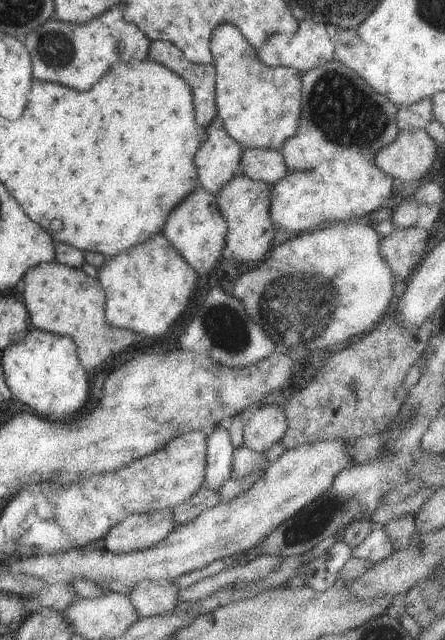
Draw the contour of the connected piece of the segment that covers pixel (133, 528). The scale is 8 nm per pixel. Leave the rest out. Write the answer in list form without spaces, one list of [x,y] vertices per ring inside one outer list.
[[[173,509],[129,515],[109,529],[104,537],[104,548],[114,553],[151,548],[157,541],[163,540],[174,527]]]

